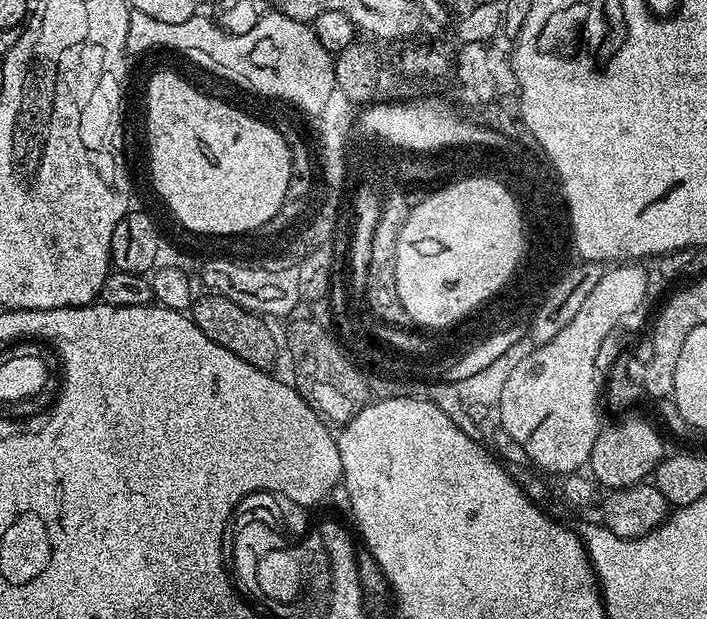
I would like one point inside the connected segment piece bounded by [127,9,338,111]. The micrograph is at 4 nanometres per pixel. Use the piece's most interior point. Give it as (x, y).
(280, 54)

